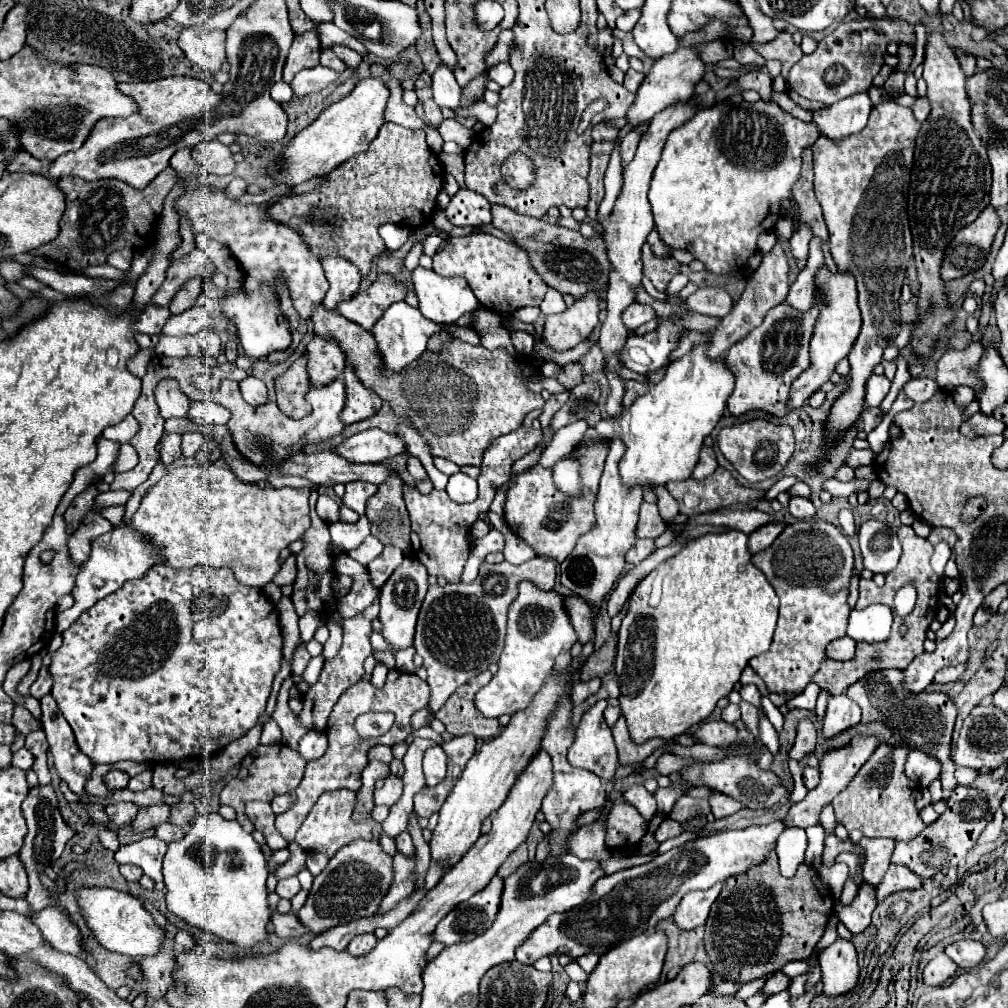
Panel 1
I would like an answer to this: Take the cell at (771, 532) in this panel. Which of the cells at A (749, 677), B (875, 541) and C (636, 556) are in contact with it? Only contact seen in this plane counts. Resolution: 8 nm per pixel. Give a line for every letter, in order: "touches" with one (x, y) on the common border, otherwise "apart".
A: apart
B: apart
C: apart

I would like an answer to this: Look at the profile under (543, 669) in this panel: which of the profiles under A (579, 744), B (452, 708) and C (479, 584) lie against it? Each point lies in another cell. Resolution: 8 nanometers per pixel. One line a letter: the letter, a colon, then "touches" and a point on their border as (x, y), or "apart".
A: apart
B: touches (477, 707)
C: touches (511, 604)

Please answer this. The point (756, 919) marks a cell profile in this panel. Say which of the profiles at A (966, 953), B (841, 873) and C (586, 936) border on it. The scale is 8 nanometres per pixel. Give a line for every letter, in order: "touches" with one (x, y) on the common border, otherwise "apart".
A: apart
B: touches (826, 885)
C: touches (750, 867)

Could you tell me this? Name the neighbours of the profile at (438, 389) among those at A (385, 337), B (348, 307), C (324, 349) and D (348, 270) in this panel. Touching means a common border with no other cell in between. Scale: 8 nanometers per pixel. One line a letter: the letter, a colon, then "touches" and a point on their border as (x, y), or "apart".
A: touches (380, 358)
B: touches (352, 321)
C: touches (338, 344)
D: touches (328, 309)

